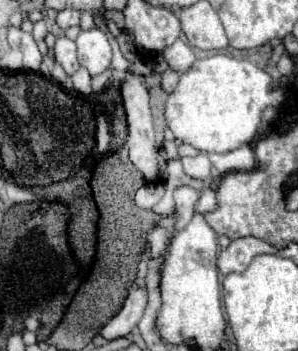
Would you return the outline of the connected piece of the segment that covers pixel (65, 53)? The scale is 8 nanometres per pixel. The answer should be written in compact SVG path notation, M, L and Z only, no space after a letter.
M60 36L56 40L54 52L56 52L56 62L60 62L62 68L66 70L66 74L72 76L80 66L78 58L76 58L76 44L72 40L68 40L66 36Z

